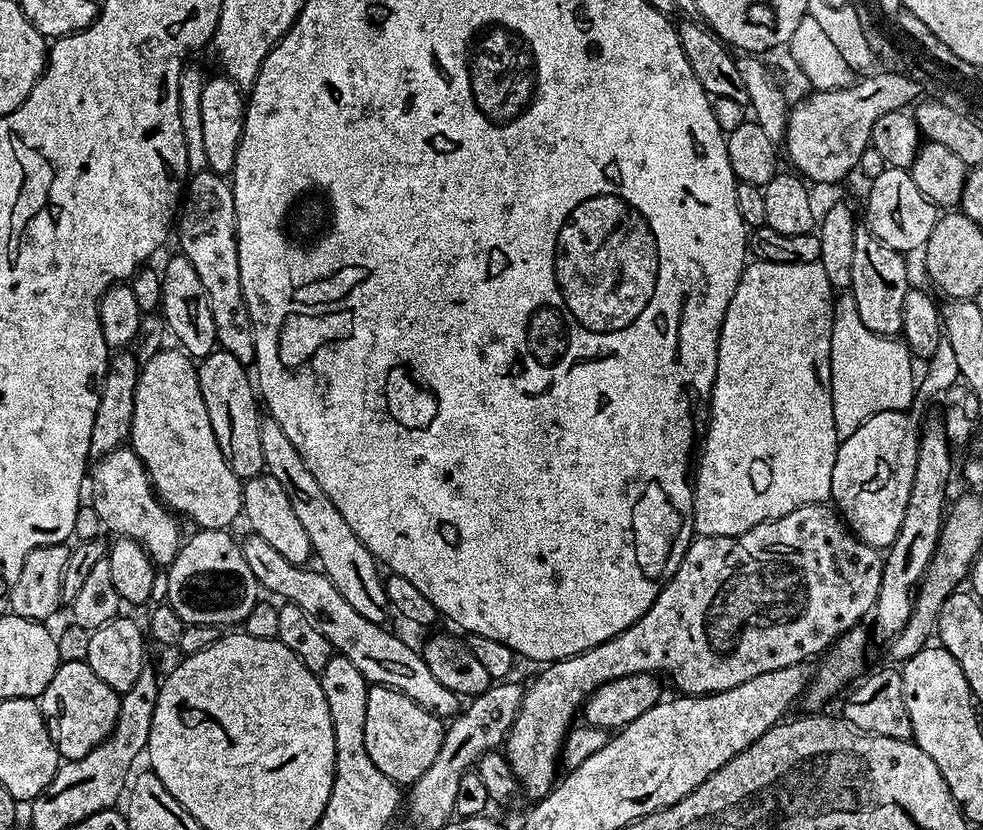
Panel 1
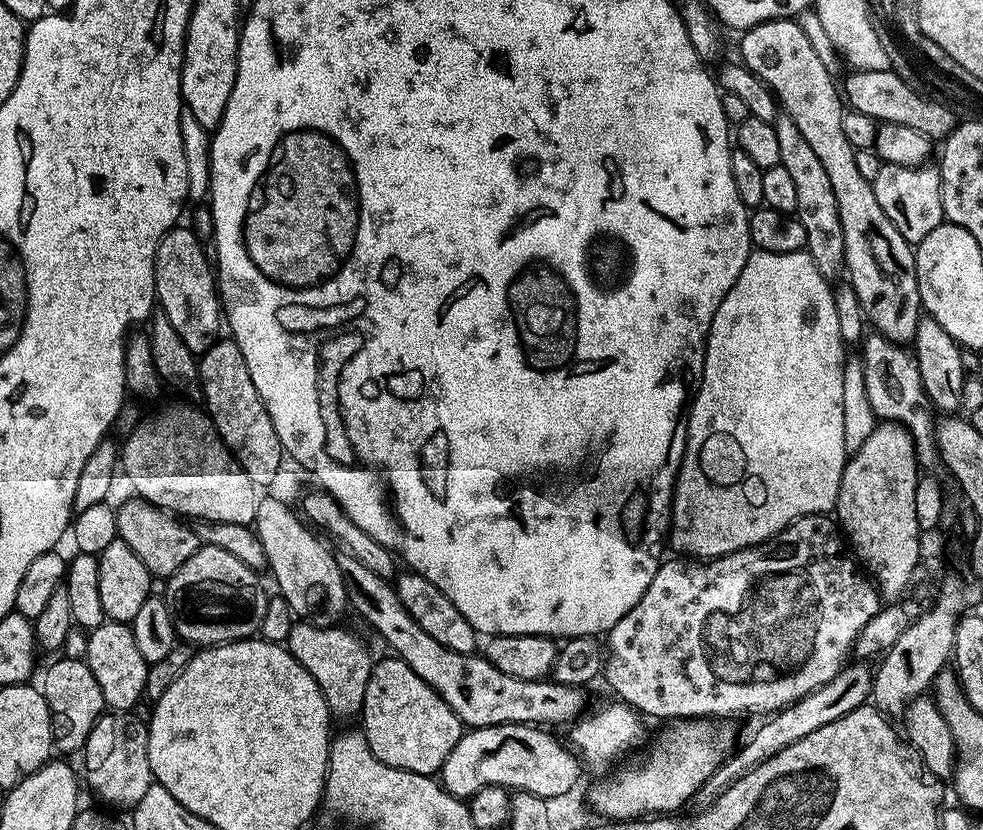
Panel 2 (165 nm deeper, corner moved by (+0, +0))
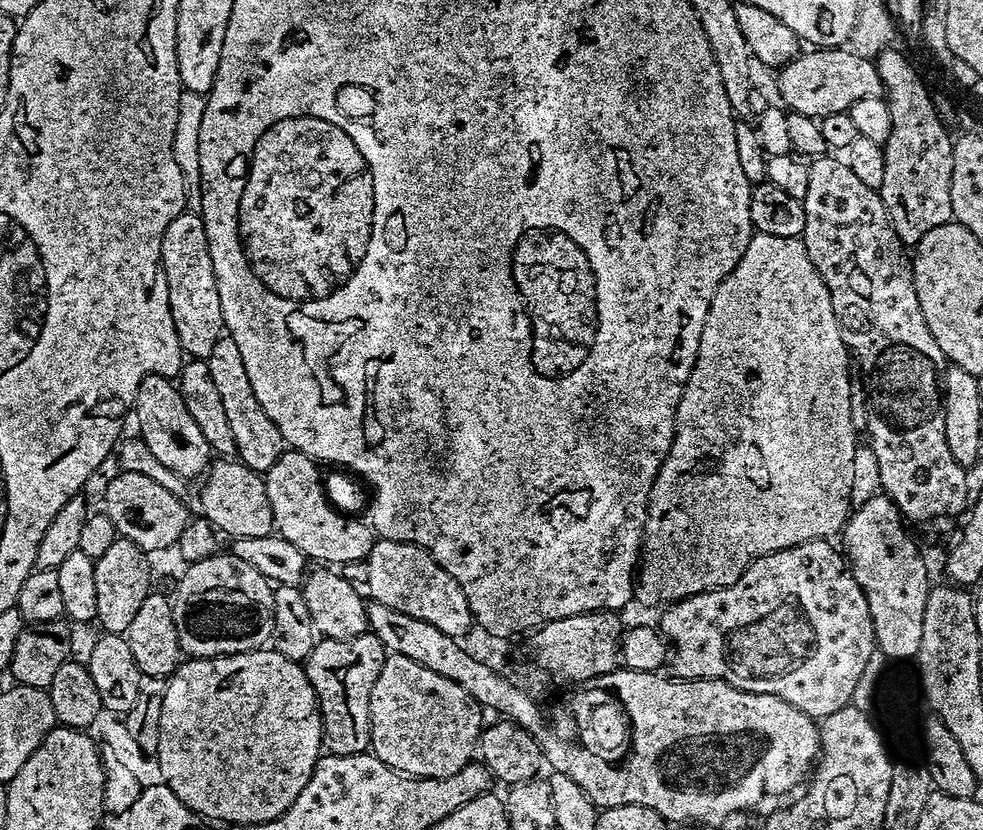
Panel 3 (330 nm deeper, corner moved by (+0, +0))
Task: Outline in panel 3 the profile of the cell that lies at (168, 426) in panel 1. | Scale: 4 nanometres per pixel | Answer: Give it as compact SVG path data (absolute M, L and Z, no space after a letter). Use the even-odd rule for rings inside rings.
M220 458L209 467L206 475L203 477L204 485L200 488L200 508L203 519L207 520L217 533L228 535L228 538L241 536L242 538L262 538L271 536L274 532L272 522L272 507L270 498L266 494L264 477L261 473L250 470L246 465L241 464L236 458Z

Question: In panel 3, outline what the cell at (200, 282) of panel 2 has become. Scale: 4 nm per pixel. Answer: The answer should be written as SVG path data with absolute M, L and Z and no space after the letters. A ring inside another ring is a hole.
M182 211L170 226L166 226L166 234L162 234L160 261L170 290L170 314L174 318L174 330L178 330L180 349L185 357L207 360L210 350L214 350L214 342L225 335L226 329L206 226L199 212Z

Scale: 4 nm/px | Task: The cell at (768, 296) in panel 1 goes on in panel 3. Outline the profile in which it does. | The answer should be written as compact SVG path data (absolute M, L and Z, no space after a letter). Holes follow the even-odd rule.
M756 232L748 243L748 252L742 254L738 266L734 266L732 274L723 280L712 296L706 326L702 326L694 370L676 407L676 433L672 439L672 449L662 462L648 495L648 517L644 523L638 575L634 581L637 597L644 596L648 604L667 606L674 600L685 600L699 592L725 588L738 582L740 575L758 558L802 542L835 537L835 532L837 535L843 529L853 507L854 450L858 447L858 434L850 420L849 365L850 353L842 342L838 318L834 318L830 290L826 290L826 282L822 282L818 270L814 270L814 262L810 262L806 254L803 239L774 238L774 234Z

